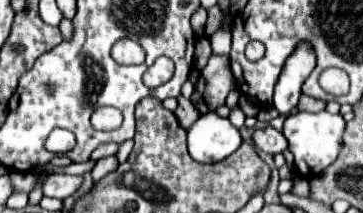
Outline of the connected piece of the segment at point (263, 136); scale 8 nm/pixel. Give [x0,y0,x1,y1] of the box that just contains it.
[252,126,288,154]

